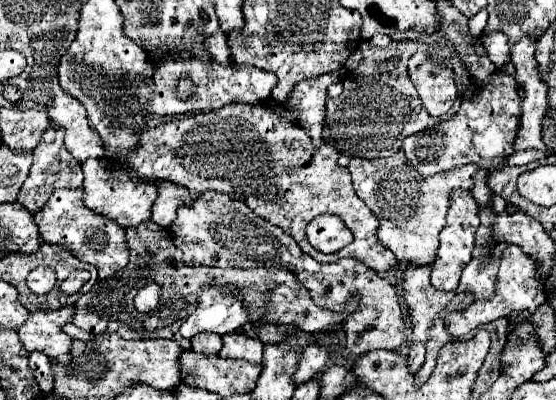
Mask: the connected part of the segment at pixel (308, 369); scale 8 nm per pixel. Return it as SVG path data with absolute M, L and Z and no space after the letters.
M309 346L303 350L301 362L299 362L299 370L293 376L295 384L303 384L307 380L311 380L315 374L319 374L325 366L329 358L329 348L327 346Z

